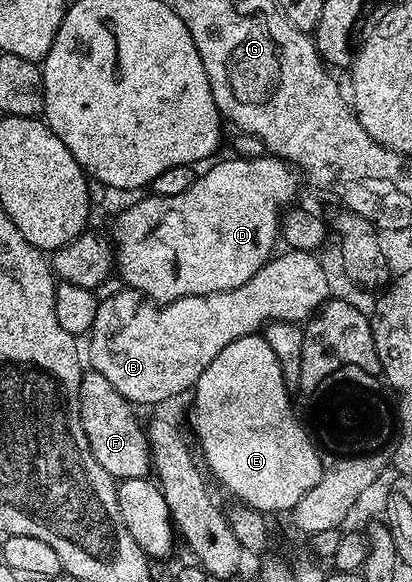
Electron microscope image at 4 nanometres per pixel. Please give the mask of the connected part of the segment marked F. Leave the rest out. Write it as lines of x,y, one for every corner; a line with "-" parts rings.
88,369
79,389
79,415
81,428
85,428
85,440
97,459
97,464
116,480
124,478
145,478
151,470
151,449
144,423
135,415
136,407
127,402
104,376

